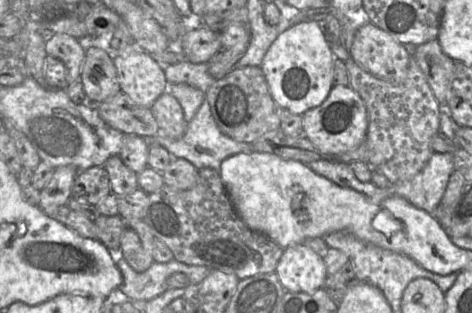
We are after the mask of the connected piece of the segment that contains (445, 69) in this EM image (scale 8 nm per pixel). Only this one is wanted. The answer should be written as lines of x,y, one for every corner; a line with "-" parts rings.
437,39
418,45
413,58
425,75
437,102
446,104
456,62
442,51

